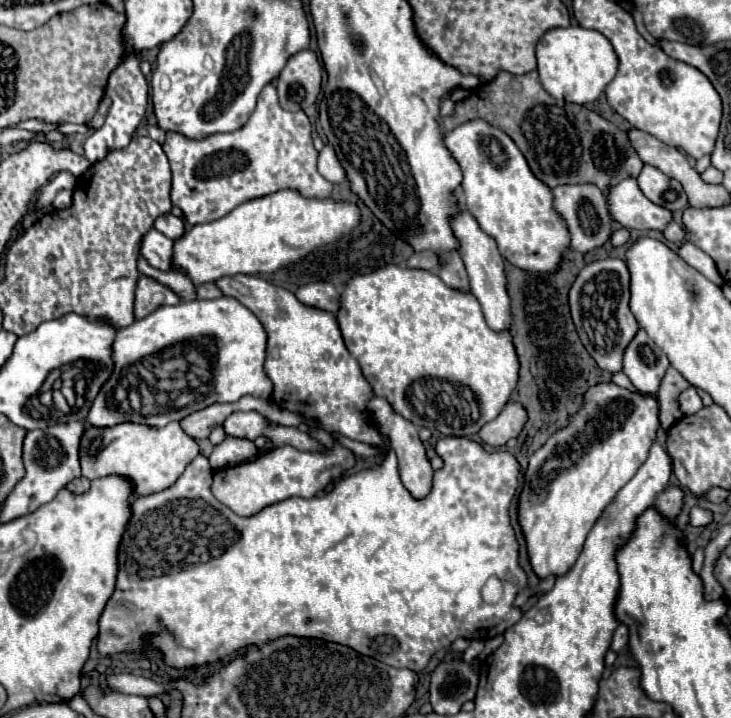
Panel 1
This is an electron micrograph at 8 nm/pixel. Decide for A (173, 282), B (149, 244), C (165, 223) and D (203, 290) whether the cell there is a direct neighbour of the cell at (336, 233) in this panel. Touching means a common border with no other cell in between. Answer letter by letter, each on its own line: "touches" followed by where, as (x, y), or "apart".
A: touches (186, 276)
B: touches (172, 256)
C: touches (183, 234)
D: touches (204, 282)

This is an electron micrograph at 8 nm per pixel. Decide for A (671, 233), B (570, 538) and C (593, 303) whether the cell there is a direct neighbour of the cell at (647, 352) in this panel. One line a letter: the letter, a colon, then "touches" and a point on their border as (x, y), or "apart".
A: apart
B: touches (646, 392)
C: touches (626, 347)

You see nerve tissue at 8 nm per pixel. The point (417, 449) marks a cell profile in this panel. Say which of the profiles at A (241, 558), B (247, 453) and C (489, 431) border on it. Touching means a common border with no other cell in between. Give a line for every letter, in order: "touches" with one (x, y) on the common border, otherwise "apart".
A: touches (403, 482)
B: apart
C: apart

